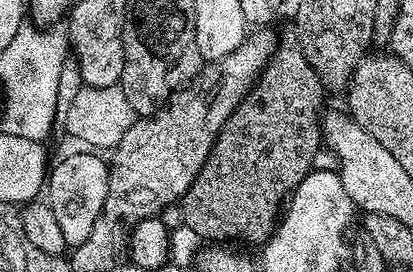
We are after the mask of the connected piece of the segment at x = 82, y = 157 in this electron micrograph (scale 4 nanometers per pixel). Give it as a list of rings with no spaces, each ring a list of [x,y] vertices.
[[[83,150],[87,152],[75,152],[72,156],[67,156],[59,165],[52,167],[49,172],[49,183],[46,185],[46,195],[49,194],[49,203],[53,210],[53,215],[57,218],[57,223],[61,225],[61,231],[65,233],[65,242],[69,246],[83,244],[85,238],[89,238],[89,234],[93,230],[93,222],[97,222],[97,218],[103,212],[103,203],[105,202],[105,194],[107,193],[107,169],[108,161],[103,160],[102,155],[96,154],[91,150]]]

